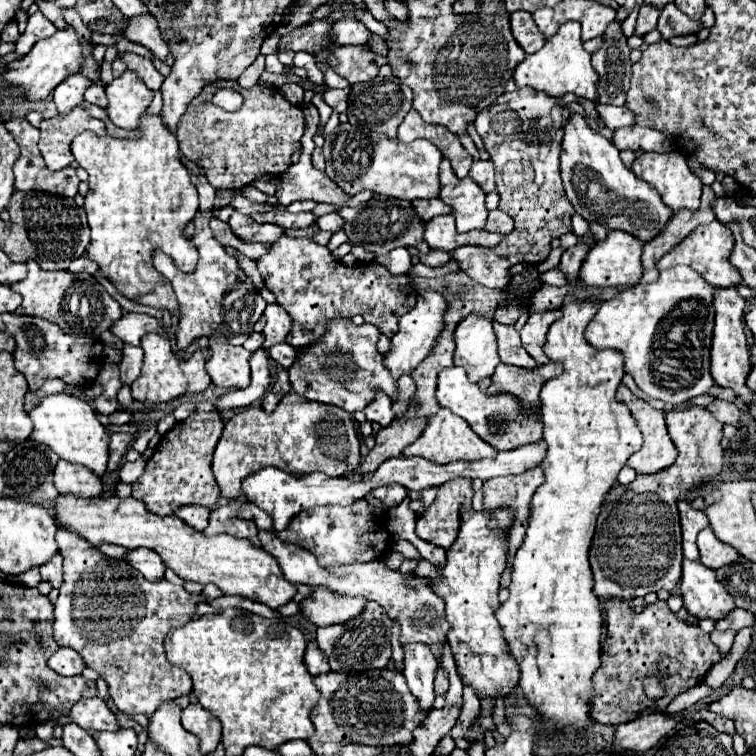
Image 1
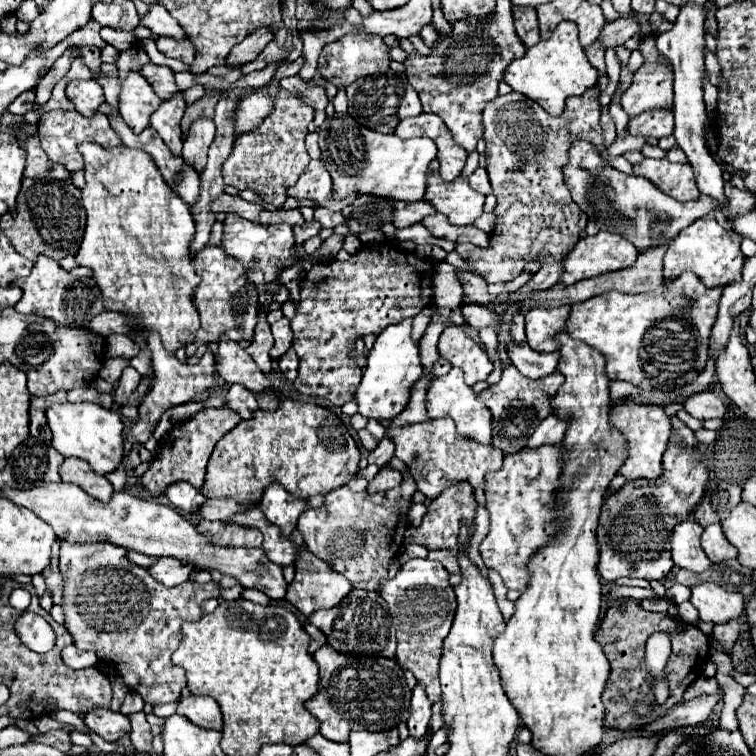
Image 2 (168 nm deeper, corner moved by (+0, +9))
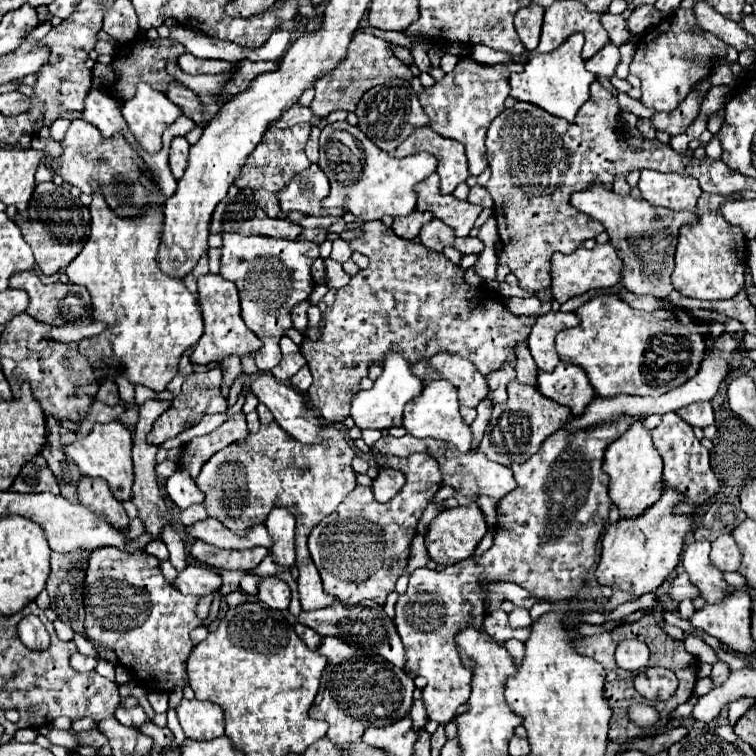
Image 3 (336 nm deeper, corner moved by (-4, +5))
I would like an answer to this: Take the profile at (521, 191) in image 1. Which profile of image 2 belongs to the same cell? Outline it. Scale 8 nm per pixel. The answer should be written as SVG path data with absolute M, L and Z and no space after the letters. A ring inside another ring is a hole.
M596 87L580 97L570 97L560 117L548 115L538 103L528 101L516 91L500 95L486 105L486 171L498 199L492 247L478 249L476 245L458 243L456 253L466 263L474 265L488 283L518 277L528 261L558 263L570 247L578 243L580 233L586 229L588 215L572 201L562 175L562 169L568 165L568 149L576 139L586 139L598 151L606 151ZM510 157L512 165L508 165Z

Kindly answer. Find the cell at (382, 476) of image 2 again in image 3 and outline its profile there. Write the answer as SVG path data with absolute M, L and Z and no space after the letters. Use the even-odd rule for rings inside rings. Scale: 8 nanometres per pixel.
M380 469L380 475L374 479L372 483L372 491L374 491L374 497L380 501L380 503L386 503L390 501L404 485L404 473L398 471L398 469Z

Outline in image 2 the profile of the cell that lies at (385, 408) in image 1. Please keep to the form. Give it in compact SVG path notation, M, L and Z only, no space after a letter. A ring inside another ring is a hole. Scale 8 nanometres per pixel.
M404 319L404 323L386 327L372 351L368 353L368 365L362 375L362 383L358 385L354 393L354 401L358 403L358 413L364 417L374 419L394 419L398 413L402 413L410 399L410 389L422 375L418 345L410 337L412 319Z

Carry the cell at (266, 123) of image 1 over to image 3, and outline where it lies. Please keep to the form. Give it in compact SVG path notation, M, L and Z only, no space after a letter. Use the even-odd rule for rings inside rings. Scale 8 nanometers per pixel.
M300 123L288 129L278 129L272 127L270 131L264 133L264 139L256 145L256 151L252 155L248 155L238 179L234 181L236 187L250 187L254 191L254 199L260 203L260 207L270 215L270 217L278 217L280 215L280 201L278 201L278 193L300 173L304 171L304 167L310 167L310 161L304 153L306 141L310 135L310 125L308 123Z

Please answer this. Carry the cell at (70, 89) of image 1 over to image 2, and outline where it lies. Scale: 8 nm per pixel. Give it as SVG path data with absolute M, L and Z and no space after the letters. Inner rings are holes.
M94 79L70 81L66 95L74 103L76 111L82 113L84 117L94 117L100 111L100 105L104 103L102 87Z

